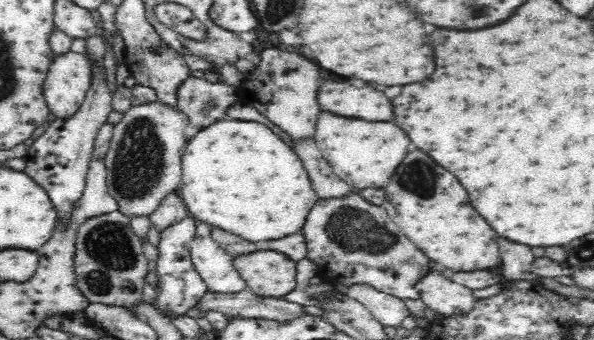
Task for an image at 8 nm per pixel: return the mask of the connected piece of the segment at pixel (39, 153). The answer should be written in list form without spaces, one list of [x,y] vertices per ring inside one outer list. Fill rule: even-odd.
[[[94,69],[92,87],[82,105],[68,117],[58,117],[47,122],[34,135],[34,141],[24,155],[24,173],[30,177],[51,201],[56,212],[57,227],[68,231],[73,223],[76,205],[80,203],[86,186],[87,172],[95,144],[98,128],[108,119],[113,110],[106,80]]]

